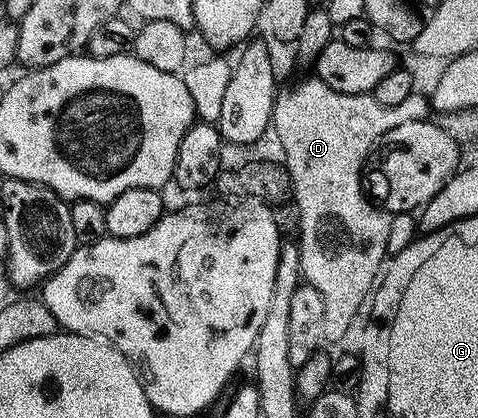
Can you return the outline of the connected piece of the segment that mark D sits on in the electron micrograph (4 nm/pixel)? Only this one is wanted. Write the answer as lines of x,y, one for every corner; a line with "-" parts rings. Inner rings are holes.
313,78
313,80
287,93
286,96
284,93
284,96
278,97
277,99
271,128
274,133
277,131
277,136
281,139
281,148
285,151
283,164
290,174
292,191
295,193
295,199
297,198
297,208
301,211
301,240
299,239
299,247
301,250
301,275
304,283
310,284
315,290
319,290
319,294
323,298
323,334
328,343
337,344
340,340
348,338
349,331
352,330
353,323
356,322
357,315
361,312
361,307
363,307
364,304
366,307
366,305
370,303
371,297
378,287
379,277
383,272
383,265
390,255
389,235
393,232
393,224
389,220
392,219
390,213
382,210
376,203
371,202
370,197
367,195
366,185
363,183
363,169
366,167
367,161
372,157
375,145
383,140
391,130
397,129
399,126
406,125
409,122
427,122
432,117
432,114
432,103
423,96
413,94
409,97
409,100
403,102
402,105
395,105
393,108
382,106
374,95
371,95
370,93
365,93
363,95
344,95
342,92
331,90
331,88
321,81
320,78

